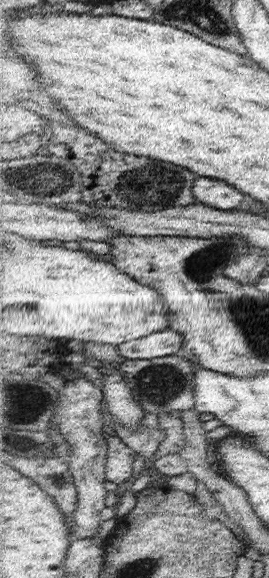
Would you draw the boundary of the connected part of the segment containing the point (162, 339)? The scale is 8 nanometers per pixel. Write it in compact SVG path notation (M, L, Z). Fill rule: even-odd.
M168 328L162 332L156 331L150 336L120 344L118 347L127 360L150 360L179 354L184 345L185 336L177 330Z

